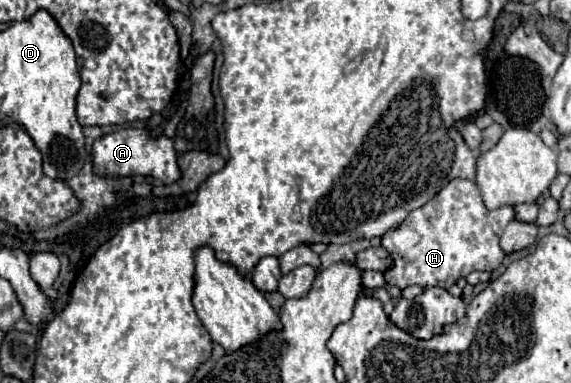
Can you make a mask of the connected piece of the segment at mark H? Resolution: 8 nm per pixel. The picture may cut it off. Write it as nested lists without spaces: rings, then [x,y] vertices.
[[[452,179],[432,201],[414,209],[396,231],[382,237],[382,247],[388,249],[392,259],[394,259],[392,269],[384,271],[388,287],[398,285],[400,289],[404,289],[408,285],[422,285],[424,289],[428,289],[428,287],[450,289],[460,277],[466,277],[472,271],[498,269],[504,261],[504,251],[500,249],[498,241],[500,241],[508,221],[512,221],[512,219],[514,219],[514,209],[508,205],[494,209],[494,211],[488,211],[482,197],[480,197],[480,189],[474,181]]]

